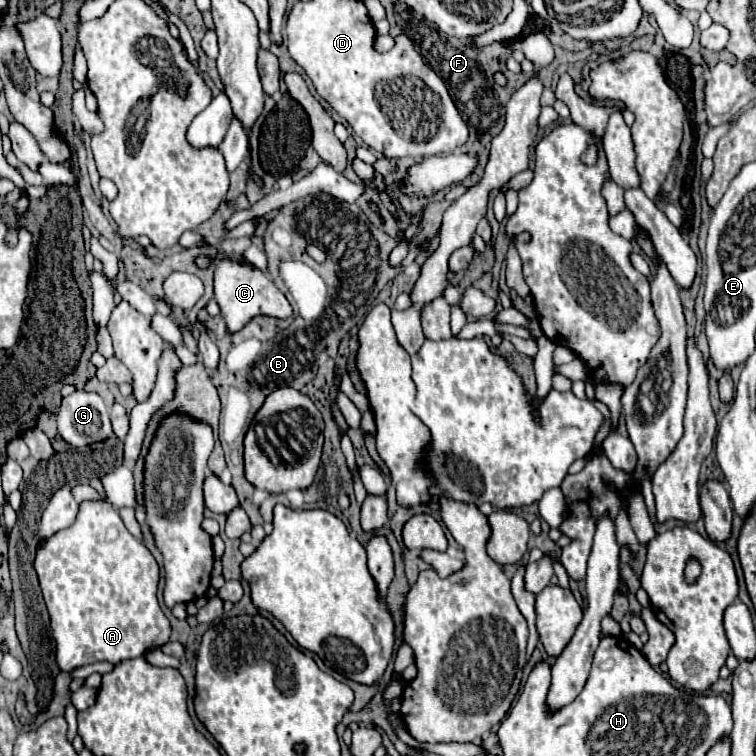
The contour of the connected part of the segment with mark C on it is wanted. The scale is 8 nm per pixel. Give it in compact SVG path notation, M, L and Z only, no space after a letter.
M228 255L216 261L214 269L214 299L218 301L222 313L226 315L228 331L240 331L252 317L270 315L278 319L288 319L292 315L292 307L288 299L278 291L278 287L268 279L264 271L250 263L240 263Z

